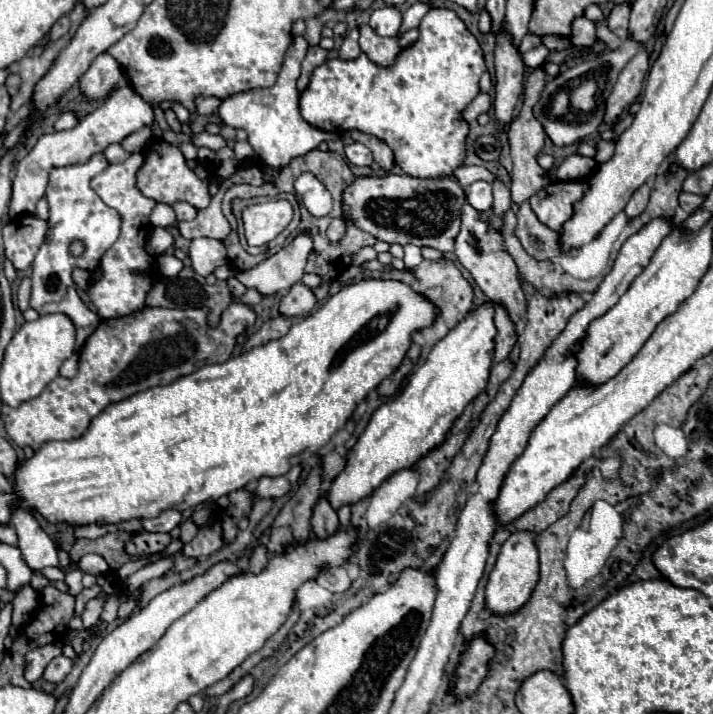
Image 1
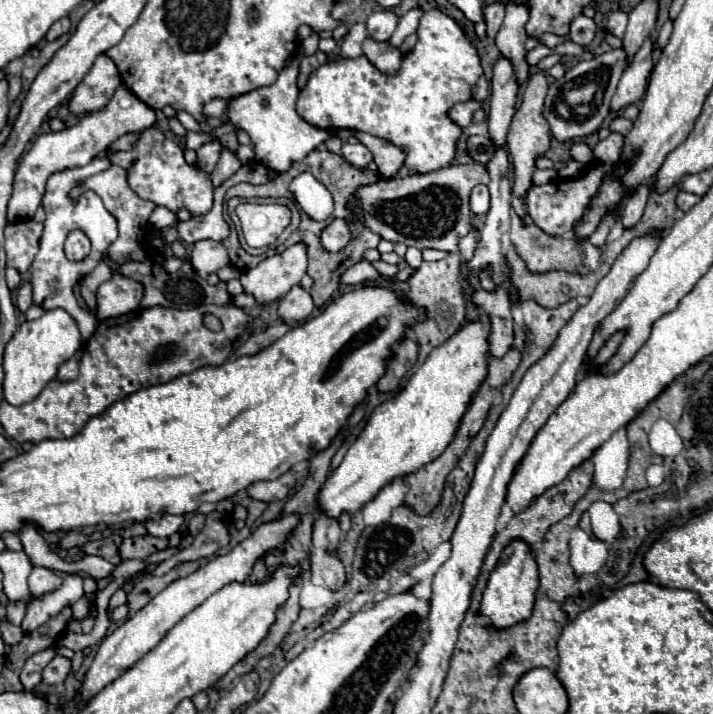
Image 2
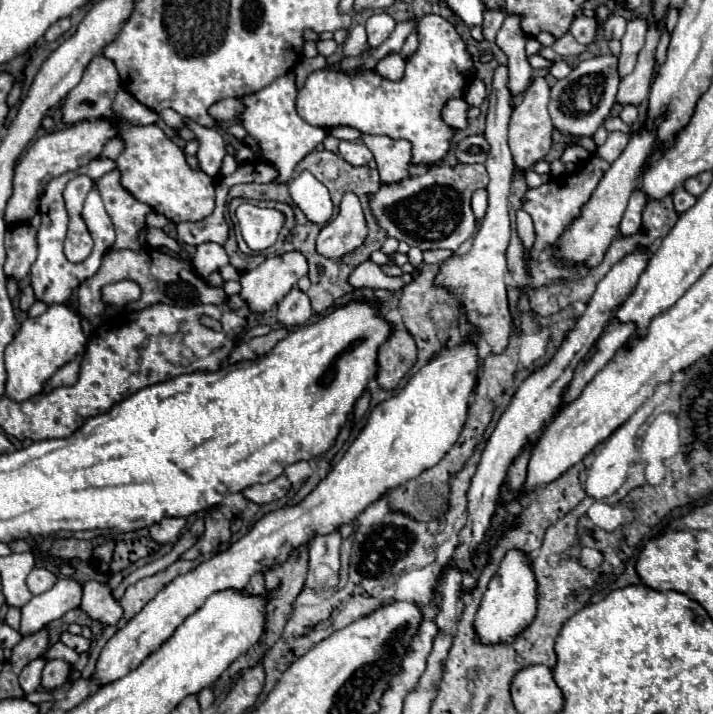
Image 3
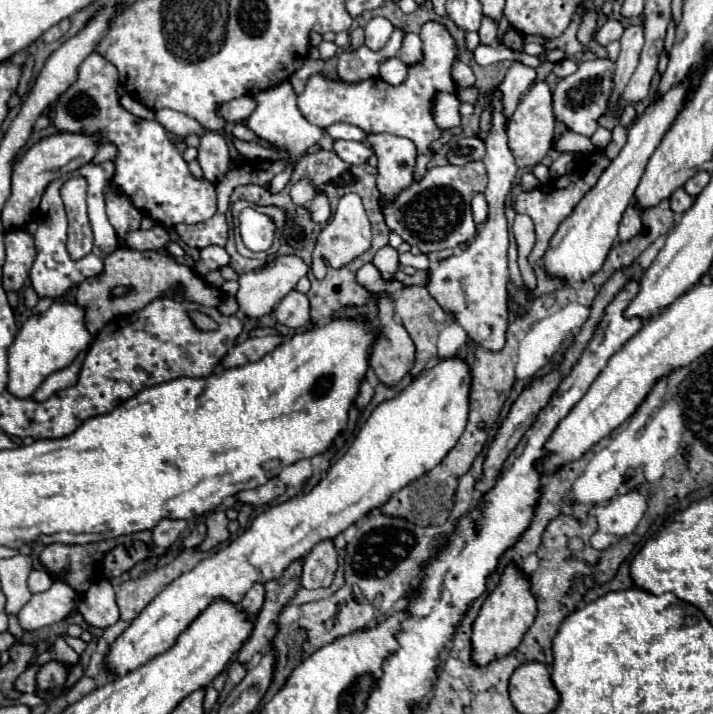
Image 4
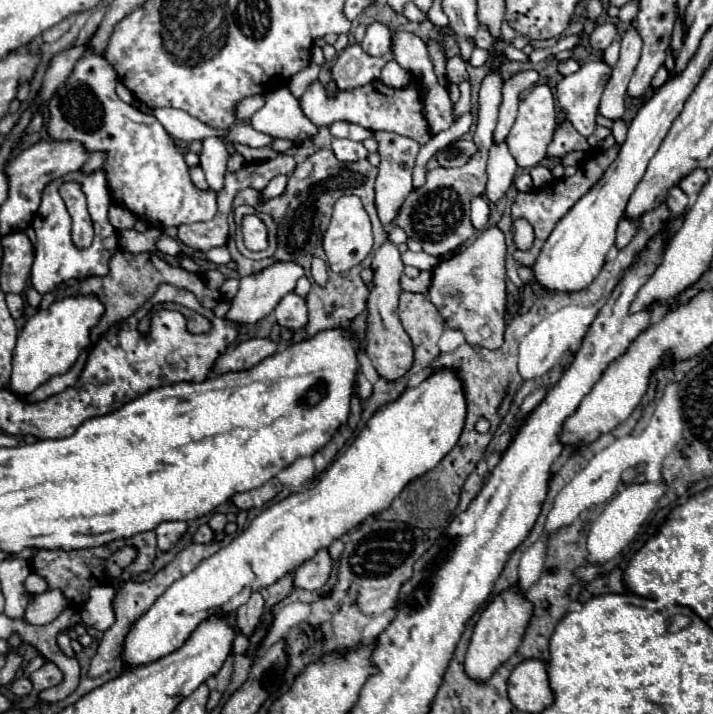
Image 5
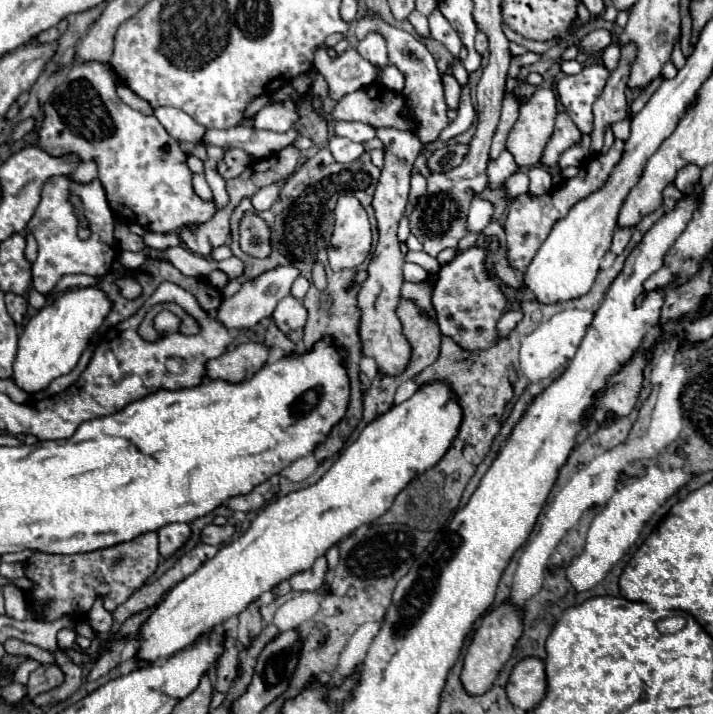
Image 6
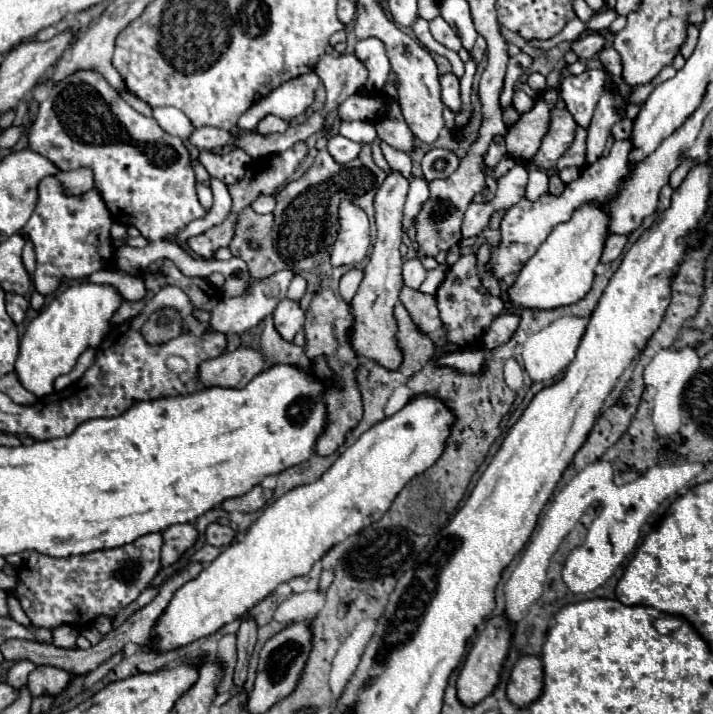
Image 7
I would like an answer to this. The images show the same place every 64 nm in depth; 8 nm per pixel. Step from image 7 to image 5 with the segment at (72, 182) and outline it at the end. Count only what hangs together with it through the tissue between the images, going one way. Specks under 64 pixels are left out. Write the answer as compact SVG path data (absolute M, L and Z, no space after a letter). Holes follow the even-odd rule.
M94 152L94 154L90 154L88 162L82 166L82 172L84 172L84 174L92 174L92 172L100 170L102 164L104 164L104 154L102 154L102 152Z

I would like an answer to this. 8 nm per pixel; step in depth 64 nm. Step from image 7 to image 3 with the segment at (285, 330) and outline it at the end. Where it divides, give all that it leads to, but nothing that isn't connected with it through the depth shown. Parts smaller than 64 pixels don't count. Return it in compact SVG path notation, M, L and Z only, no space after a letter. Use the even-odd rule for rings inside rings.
M292 288L286 298L278 304L278 314L276 314L278 322L282 322L284 326L304 326L310 318L312 318L312 306L310 306L310 298L300 290L300 288Z

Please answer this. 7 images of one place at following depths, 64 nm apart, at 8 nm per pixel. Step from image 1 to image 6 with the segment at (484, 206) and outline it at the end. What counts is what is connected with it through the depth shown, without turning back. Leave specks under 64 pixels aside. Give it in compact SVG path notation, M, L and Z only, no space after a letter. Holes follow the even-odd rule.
M474 198L470 204L470 212L468 212L468 230L470 232L482 232L488 226L492 214L494 214L492 202Z

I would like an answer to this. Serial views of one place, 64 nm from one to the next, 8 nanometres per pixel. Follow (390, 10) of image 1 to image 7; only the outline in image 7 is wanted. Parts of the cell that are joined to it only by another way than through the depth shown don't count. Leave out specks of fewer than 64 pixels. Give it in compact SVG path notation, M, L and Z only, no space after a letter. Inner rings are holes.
M376 38L358 40L354 54L368 68L366 90L378 90L380 92L388 80L388 74L390 74L390 62L386 58L384 44Z

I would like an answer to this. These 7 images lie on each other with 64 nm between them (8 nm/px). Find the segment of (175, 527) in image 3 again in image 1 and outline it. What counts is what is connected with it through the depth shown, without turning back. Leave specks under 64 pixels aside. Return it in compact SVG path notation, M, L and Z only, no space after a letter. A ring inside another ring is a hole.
M164 510L156 518L144 518L142 526L148 532L172 532L172 528L178 526L180 522L182 522L182 514L178 510Z

